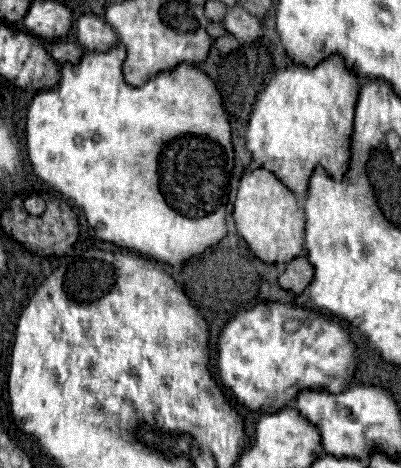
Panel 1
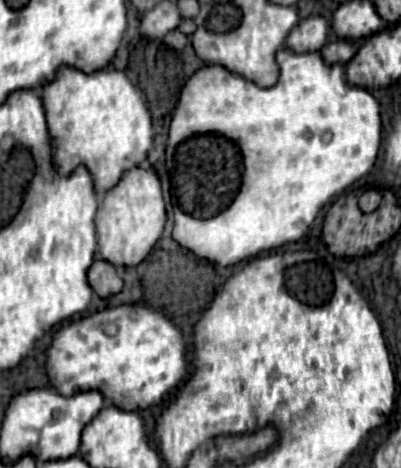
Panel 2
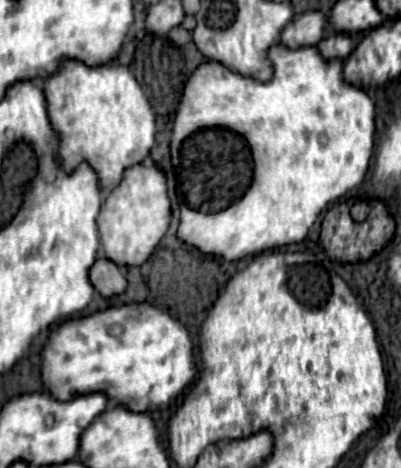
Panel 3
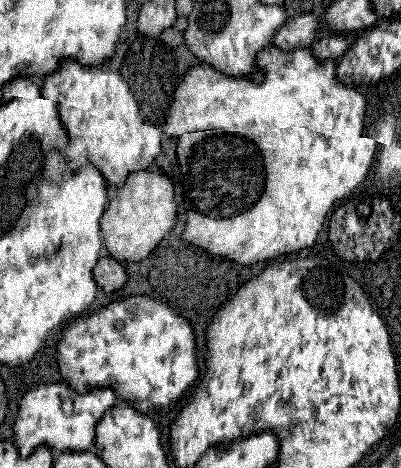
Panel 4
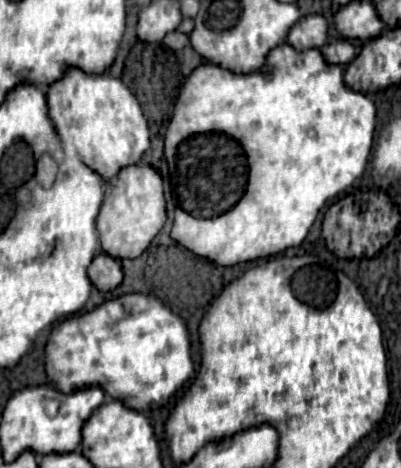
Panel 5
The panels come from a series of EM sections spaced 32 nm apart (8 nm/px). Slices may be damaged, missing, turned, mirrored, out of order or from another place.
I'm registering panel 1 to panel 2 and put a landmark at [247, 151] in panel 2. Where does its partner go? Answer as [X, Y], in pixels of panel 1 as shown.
[153, 153]

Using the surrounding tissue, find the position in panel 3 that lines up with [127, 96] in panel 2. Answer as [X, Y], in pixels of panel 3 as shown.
[132, 92]

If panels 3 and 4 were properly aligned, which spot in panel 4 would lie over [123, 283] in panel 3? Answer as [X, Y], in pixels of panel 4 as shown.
[123, 279]

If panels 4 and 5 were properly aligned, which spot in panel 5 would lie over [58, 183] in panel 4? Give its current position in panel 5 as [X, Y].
[51, 186]

